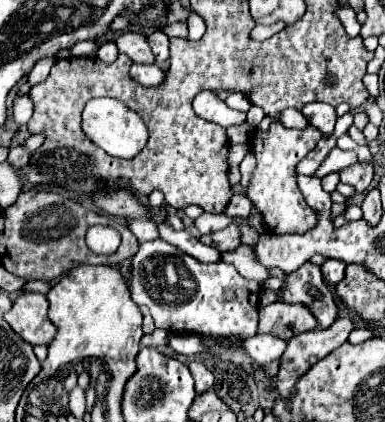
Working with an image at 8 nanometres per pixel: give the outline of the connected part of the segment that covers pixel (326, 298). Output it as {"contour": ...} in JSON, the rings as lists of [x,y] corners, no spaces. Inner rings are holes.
{"contour":[[[307,261],[295,273],[281,273],[281,269],[269,269],[269,273],[283,281],[283,287],[277,293],[279,299],[307,305],[321,327],[329,327],[335,321],[337,305],[333,293],[327,289],[315,263]]]}

